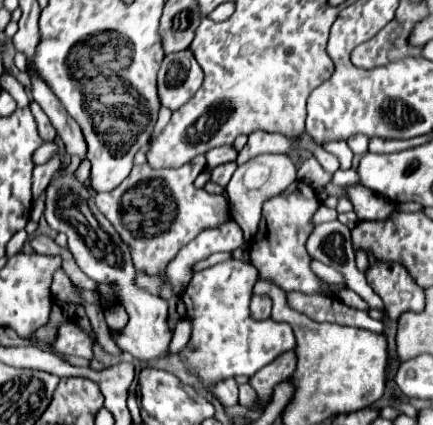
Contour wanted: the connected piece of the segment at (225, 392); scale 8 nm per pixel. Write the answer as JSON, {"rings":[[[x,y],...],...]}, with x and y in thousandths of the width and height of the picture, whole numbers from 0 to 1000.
{"rings":[[[527,892],[527,896],[508,896],[490,911],[494,934],[517,953],[517,958],[540,958],[550,948],[550,901]]]}

